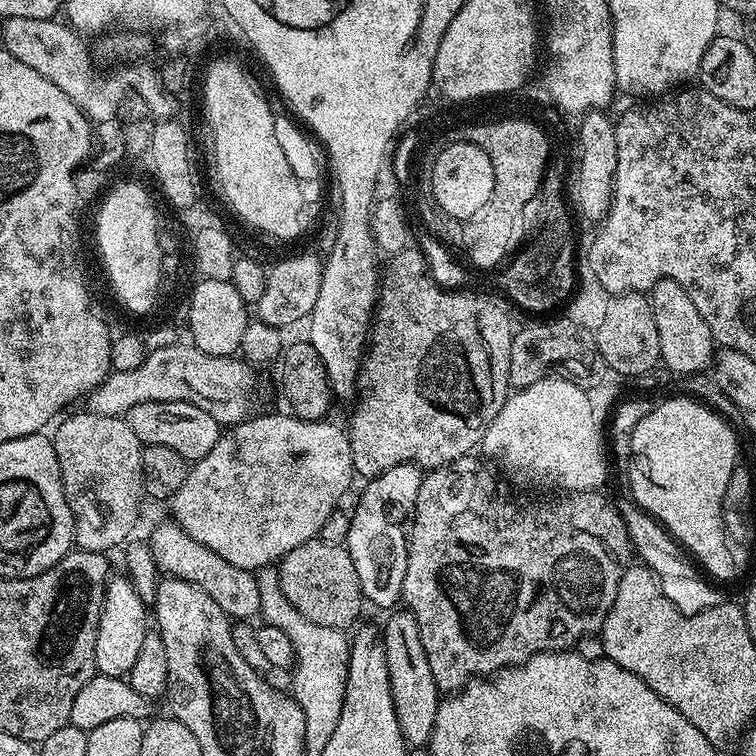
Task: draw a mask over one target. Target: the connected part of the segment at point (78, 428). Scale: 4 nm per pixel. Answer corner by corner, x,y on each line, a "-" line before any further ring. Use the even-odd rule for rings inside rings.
91,410
83,411
76,412
73,416
65,415
55,425
56,433
51,433
50,439
58,458
64,493
70,502
76,523
75,547
86,552
108,554
111,553
111,548
119,549
133,535
132,527
140,516
140,499
145,499
146,496
142,478
142,445
127,419

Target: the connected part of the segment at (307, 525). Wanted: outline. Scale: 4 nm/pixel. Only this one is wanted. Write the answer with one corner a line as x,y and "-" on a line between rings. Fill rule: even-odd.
285,414
285,416
255,416
253,415
245,420
243,424
231,425
221,435
220,441
212,447
210,454
206,454
189,467
186,482
182,482
182,486
170,501
172,512
176,515
173,516
175,523
180,524
182,530
186,530
186,534
190,534
190,538
194,538
194,542
202,542
202,546
214,550
214,554
222,554
222,558
226,558
226,562
230,562
230,566
238,566
249,570
265,568
273,562
279,561
290,550
308,543
309,540
317,539
323,524
329,518
331,512
338,508
341,503
339,500
343,498
348,483
351,482
352,476
354,477
348,434
341,425
339,428
338,425
328,424
329,422
324,420
299,420
297,416
291,414

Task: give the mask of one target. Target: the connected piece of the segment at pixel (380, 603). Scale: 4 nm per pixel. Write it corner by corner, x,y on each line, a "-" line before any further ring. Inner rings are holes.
399,464
390,466
380,476
371,477
356,504
356,513
351,513
346,547
354,562
354,570
358,570
358,582
365,601
376,608
392,610
401,603
404,591
402,582
406,578
406,562
408,561
408,538
410,521
416,514
416,503
425,473
416,464

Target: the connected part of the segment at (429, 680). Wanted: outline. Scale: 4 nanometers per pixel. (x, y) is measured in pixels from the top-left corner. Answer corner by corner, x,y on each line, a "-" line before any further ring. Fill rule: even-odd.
396,610
389,616
392,617
385,622
384,628
382,627
382,639
390,670
390,690
398,714
400,733
413,749
423,749
432,737
434,718
438,714
442,693
437,688
436,679
430,670
430,662
426,658
422,634
418,630
414,614
407,610

